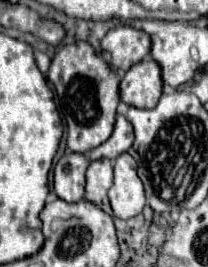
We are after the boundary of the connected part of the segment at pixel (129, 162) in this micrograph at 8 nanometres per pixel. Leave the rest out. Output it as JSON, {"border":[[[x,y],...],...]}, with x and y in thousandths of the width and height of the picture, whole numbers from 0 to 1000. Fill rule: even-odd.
{"border":[[[620,573],[553,596],[553,678],[524,708],[524,753],[572,820],[649,813],[697,775],[697,715],[659,655],[659,603]]]}

